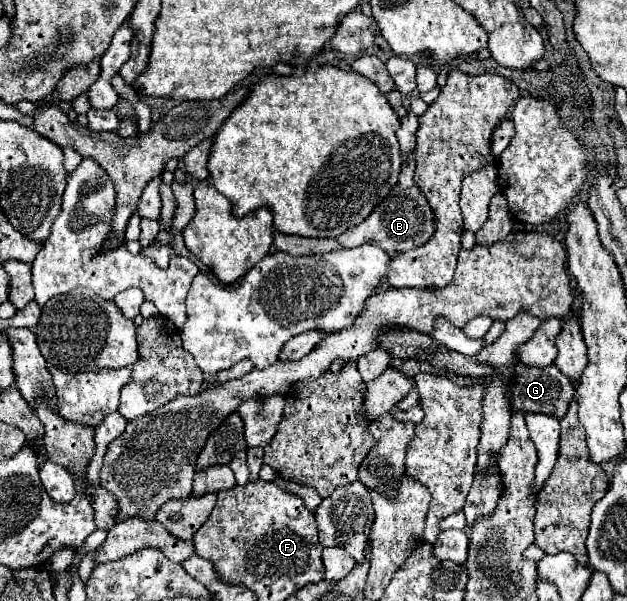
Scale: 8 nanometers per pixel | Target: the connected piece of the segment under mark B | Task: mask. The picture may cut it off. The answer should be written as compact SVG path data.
M415 151L409 153L409 161L401 167L397 185L389 191L389 195L383 199L383 203L379 203L361 225L339 235L337 237L339 245L341 247L359 247L359 245L371 243L371 245L377 245L383 251L387 251L391 257L411 251L419 245L425 245L435 233L435 213L425 195L423 195L423 203L421 203L423 191L415 185L413 173L415 173Z

